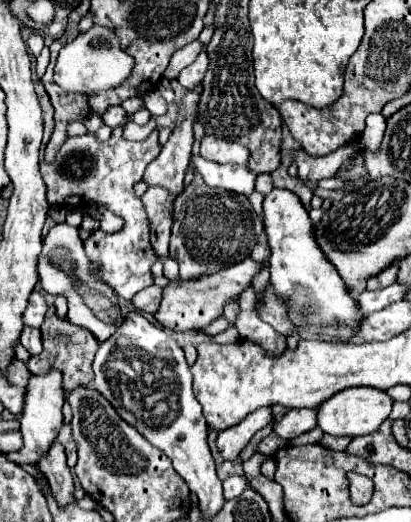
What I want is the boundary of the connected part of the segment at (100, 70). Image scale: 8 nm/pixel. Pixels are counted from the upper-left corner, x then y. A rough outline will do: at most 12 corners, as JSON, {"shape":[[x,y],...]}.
{"shape":[[92,26],[60,50],[54,80],[66,92],[102,92],[134,60],[116,34]]}

